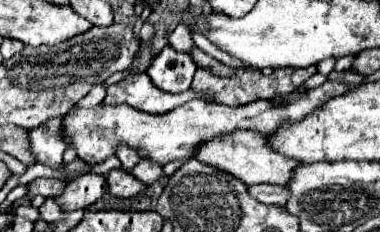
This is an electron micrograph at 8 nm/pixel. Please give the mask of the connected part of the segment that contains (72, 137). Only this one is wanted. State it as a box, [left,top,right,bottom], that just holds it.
[64,80,354,166]

